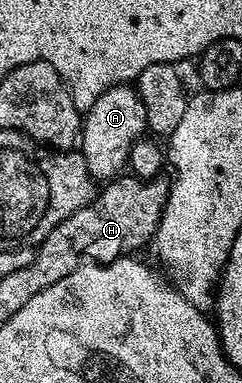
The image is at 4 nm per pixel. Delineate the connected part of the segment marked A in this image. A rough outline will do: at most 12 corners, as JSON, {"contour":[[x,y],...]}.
{"contour":[[136,86],[84,112],[79,153],[94,180],[126,170],[148,125]]}

